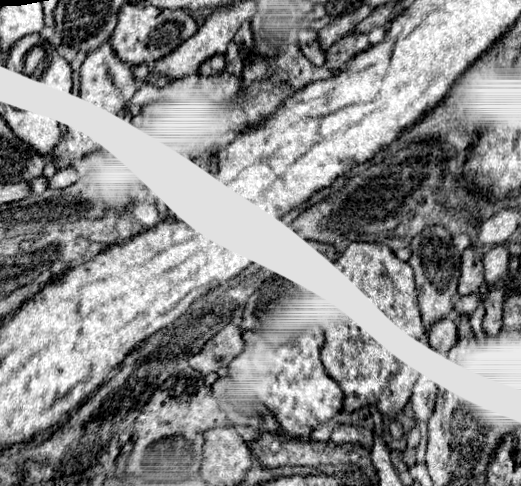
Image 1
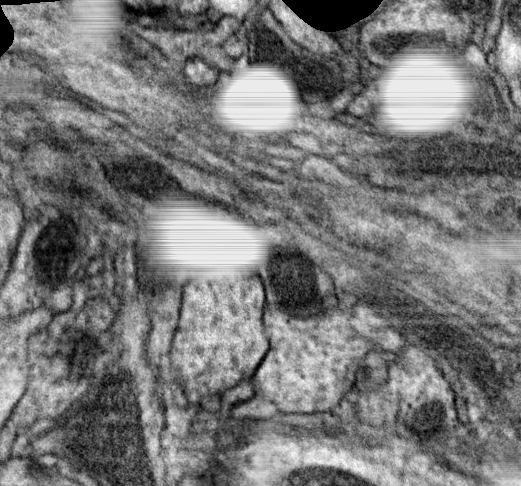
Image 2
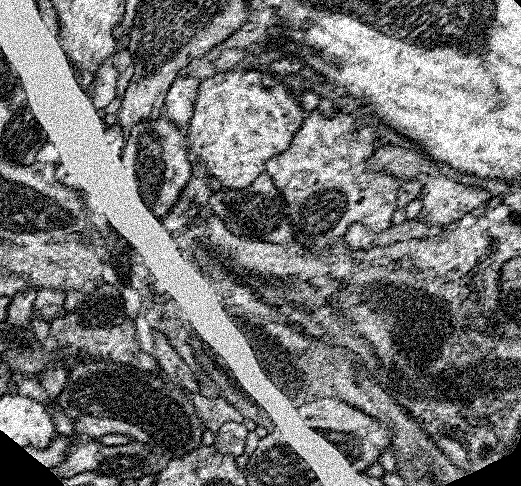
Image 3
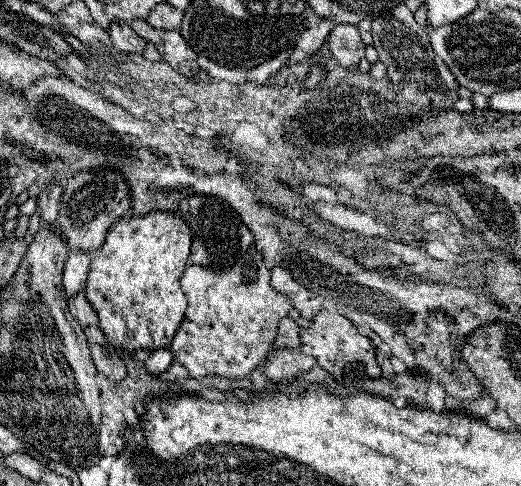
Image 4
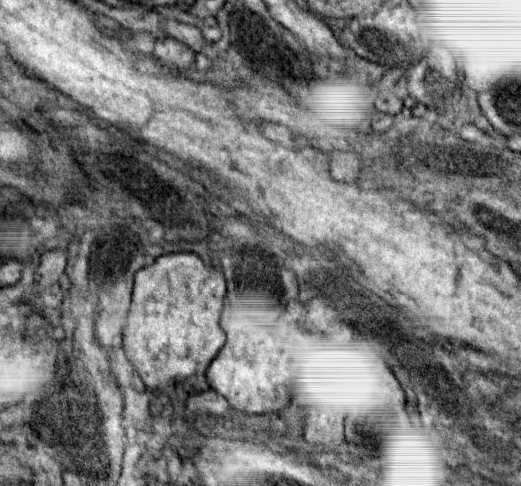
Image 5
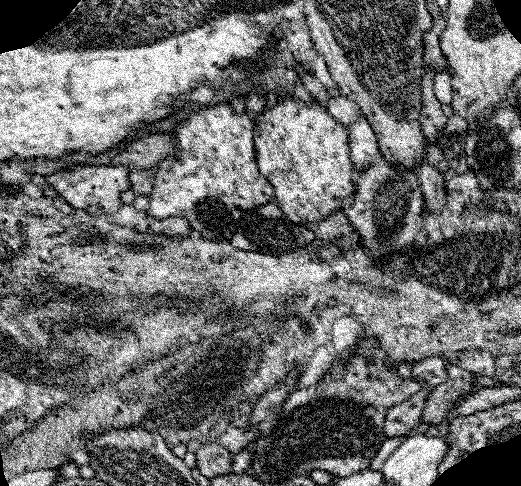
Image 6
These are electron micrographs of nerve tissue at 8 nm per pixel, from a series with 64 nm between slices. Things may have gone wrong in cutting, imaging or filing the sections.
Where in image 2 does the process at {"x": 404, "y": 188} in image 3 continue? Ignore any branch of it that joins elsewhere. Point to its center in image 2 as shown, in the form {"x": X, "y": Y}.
{"x": 374, "y": 374}

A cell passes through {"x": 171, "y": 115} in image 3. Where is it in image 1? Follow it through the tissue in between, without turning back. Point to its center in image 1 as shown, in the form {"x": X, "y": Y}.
{"x": 442, "y": 335}

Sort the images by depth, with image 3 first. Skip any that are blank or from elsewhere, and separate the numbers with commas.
3, 6, 4, 2, 5, 1

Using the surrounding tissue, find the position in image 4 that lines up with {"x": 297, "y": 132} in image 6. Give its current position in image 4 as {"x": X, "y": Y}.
{"x": 133, "y": 310}

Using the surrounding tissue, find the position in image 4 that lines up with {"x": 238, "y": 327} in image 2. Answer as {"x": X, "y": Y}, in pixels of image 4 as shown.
{"x": 153, "y": 290}

